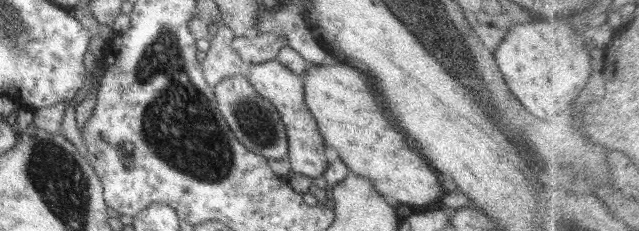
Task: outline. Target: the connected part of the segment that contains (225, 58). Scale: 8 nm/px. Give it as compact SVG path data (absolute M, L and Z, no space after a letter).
M219 25L213 39L208 40L211 46L200 65L211 87L227 76L241 74L242 59L232 48L232 39L235 36L230 27Z

